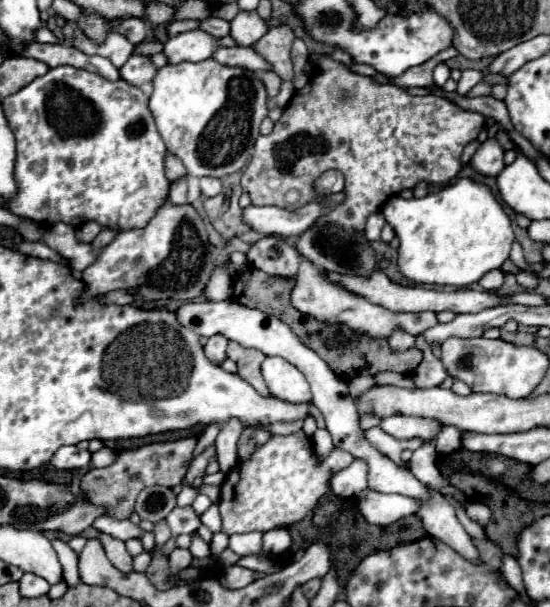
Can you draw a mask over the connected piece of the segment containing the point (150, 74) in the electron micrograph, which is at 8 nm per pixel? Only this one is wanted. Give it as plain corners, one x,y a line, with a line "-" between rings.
133,53
133,55
129,57
129,61
127,61
119,71
121,71
121,77
123,77
127,83
131,83
131,85
135,85
135,87
141,87
143,83
151,83
151,81
153,81
153,77
155,77
155,73
157,73
157,67
153,65
151,57

